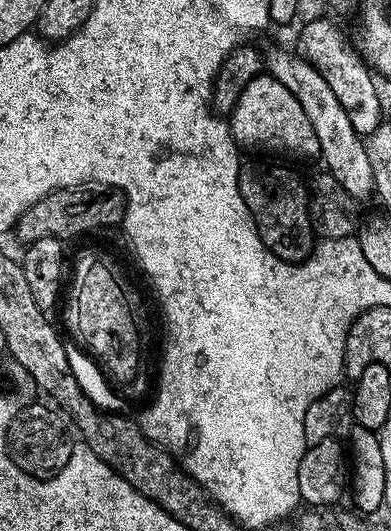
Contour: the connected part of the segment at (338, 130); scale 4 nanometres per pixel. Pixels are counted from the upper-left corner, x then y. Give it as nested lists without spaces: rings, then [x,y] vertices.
[[[273,48],[266,51],[263,56],[263,64],[268,75],[274,76],[295,98],[299,98],[299,106],[307,113],[307,119],[311,121],[311,130],[315,130],[315,138],[319,138],[320,159],[325,160],[324,167],[333,173],[334,178],[355,198],[362,198],[368,192],[374,191],[373,171],[371,162],[367,158],[365,140],[354,130],[347,110],[339,102],[339,98],[312,64],[303,55],[296,51],[288,52],[285,48]]]

